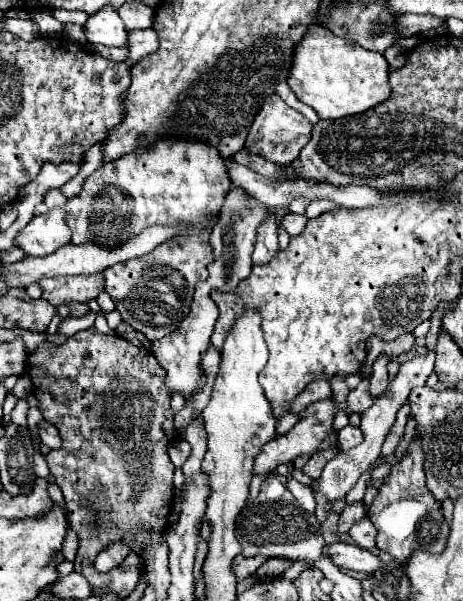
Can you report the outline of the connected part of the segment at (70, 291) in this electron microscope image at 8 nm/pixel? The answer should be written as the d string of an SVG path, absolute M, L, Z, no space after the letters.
M103 273L95 275L75 275L75 277L43 277L39 281L43 289L43 299L51 305L61 305L69 301L89 303L103 291Z

